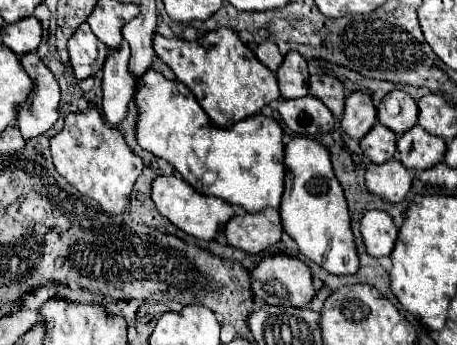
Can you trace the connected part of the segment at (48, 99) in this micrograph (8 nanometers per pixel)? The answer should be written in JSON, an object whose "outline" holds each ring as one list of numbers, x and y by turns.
{"outline":[[36,52,24,54,20,62,24,70,28,70,28,76,32,78,34,92,26,102,18,106,16,120,24,138,36,138,58,120,60,90,54,74,44,66]]}

